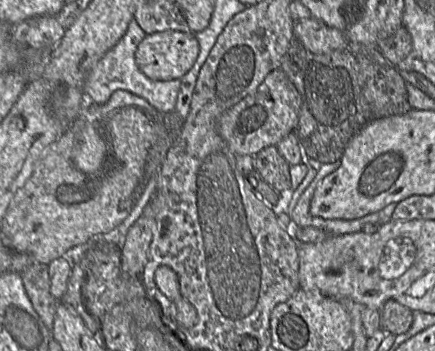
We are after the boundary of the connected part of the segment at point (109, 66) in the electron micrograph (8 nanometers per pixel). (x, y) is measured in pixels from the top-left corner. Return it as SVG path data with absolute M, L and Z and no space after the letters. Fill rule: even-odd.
M133 18L123 37L87 74L83 85L83 94L88 103L105 104L116 90L126 90L139 97L147 91L144 87L140 87L140 85L144 85L140 81L144 81L145 75L141 72L135 60L137 47L146 35Z

